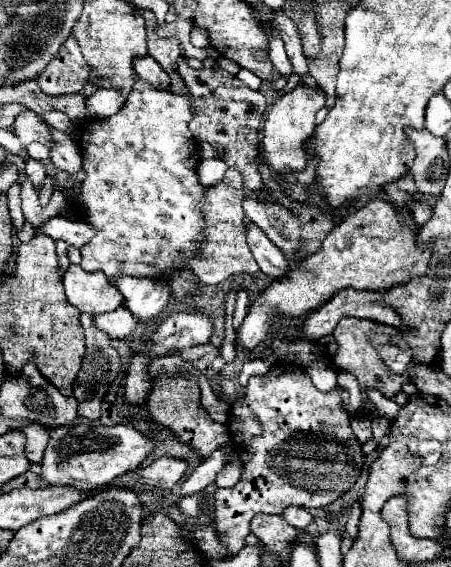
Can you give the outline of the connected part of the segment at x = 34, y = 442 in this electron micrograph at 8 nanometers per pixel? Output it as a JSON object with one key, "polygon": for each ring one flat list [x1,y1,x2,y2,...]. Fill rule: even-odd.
{"polygon":[[28,425,22,431,26,435,26,457,28,457,28,461,40,463,44,457,44,449,50,441,50,433,38,425]]}

